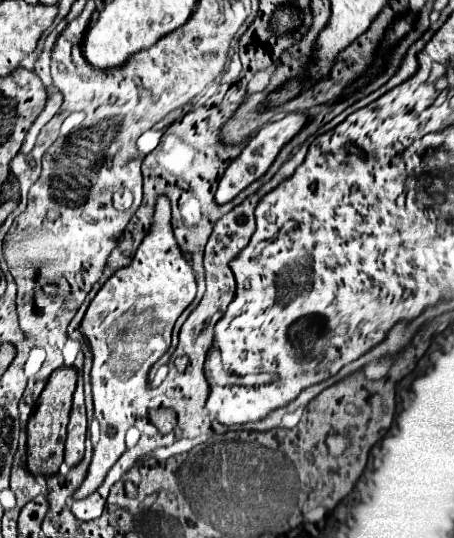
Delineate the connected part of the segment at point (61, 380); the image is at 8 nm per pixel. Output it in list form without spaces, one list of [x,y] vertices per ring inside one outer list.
[[[60,367],[56,373],[50,375],[48,385],[44,387],[36,409],[28,421],[28,471],[30,475],[50,477],[60,471],[64,461],[64,443],[66,443],[66,425],[72,407],[72,395],[76,389],[76,369]]]

